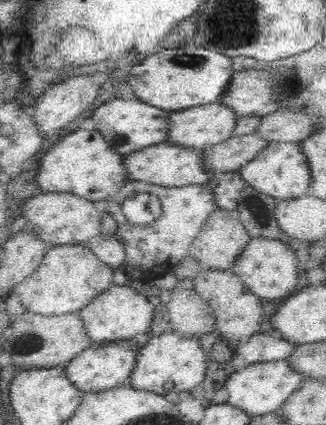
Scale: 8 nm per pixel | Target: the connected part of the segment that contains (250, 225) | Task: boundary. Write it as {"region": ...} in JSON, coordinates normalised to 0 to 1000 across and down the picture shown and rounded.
{"region":[[[755,421],[745,428],[748,438],[730,454],[724,501],[767,555],[896,574],[890,555],[865,544],[847,518],[856,468],[761,433]]]}

